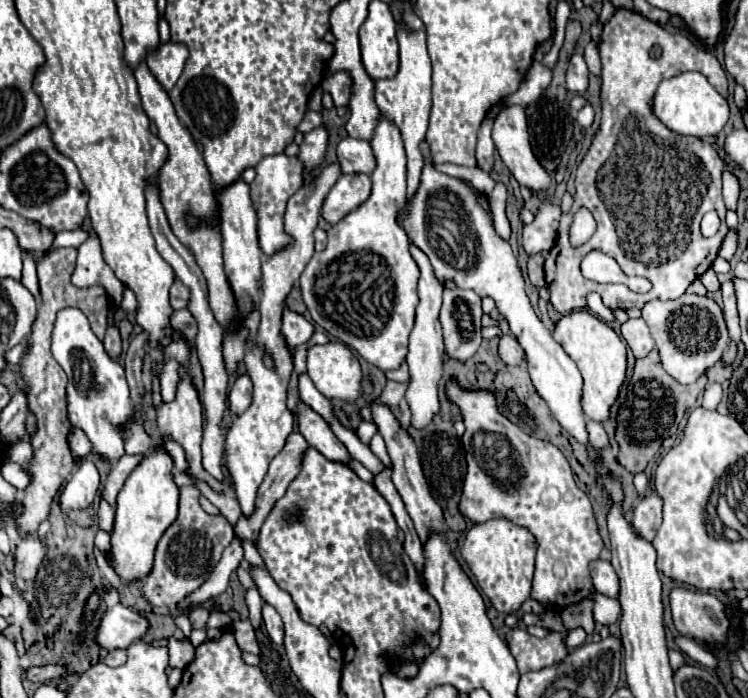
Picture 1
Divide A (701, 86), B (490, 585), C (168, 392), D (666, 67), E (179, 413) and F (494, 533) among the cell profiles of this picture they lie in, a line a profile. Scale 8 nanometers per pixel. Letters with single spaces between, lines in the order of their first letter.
A
B F
C
D
E

